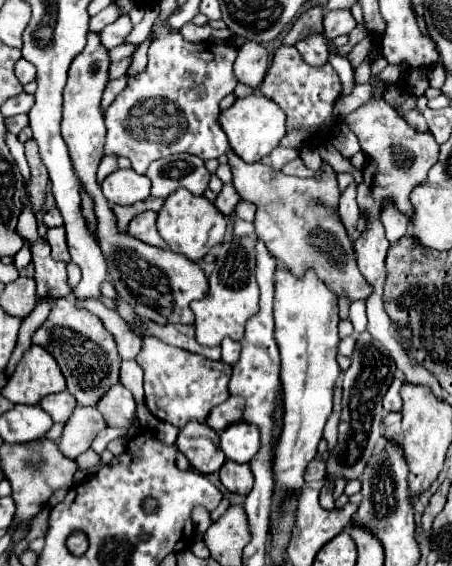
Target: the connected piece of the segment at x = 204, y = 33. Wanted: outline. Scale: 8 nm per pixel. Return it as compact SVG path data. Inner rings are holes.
M187 23L187 25L183 25L179 31L181 31L181 35L183 35L187 41L207 41L207 39L213 37L213 29L211 29L209 25L197 27L195 23Z

